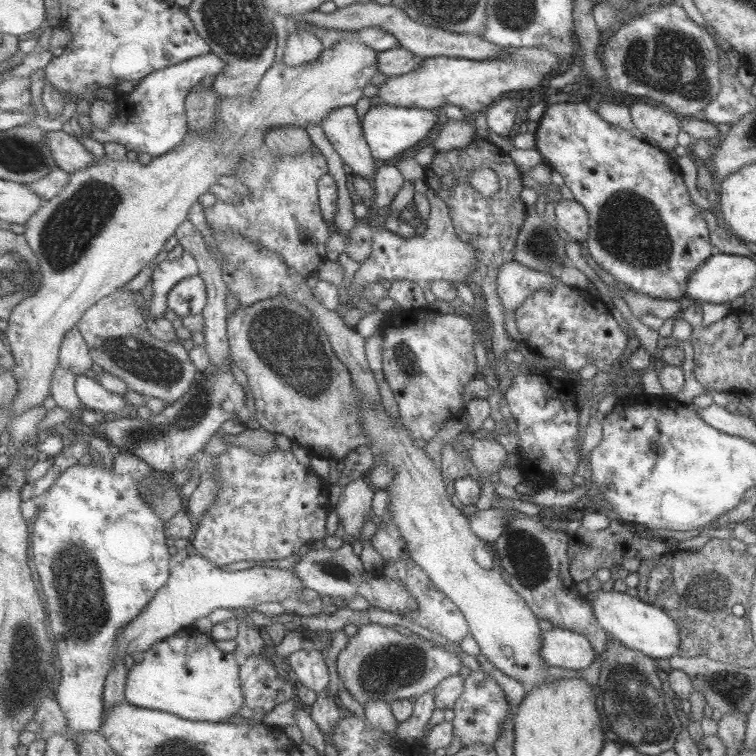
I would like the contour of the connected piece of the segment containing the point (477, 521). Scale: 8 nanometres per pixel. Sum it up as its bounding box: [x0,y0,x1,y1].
[468,507,510,543]

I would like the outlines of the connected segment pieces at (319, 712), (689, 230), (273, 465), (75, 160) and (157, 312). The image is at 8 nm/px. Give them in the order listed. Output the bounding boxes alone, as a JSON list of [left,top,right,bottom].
[[310,690,349,734],[534,101,712,300],[190,445,331,567],[48,129,96,174],[149,251,200,317]]

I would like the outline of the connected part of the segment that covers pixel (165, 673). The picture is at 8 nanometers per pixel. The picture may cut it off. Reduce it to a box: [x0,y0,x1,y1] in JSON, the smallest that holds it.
[126,626,246,722]

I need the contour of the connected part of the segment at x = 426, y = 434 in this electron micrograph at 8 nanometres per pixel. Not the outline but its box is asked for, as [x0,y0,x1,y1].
[381,312,477,441]

